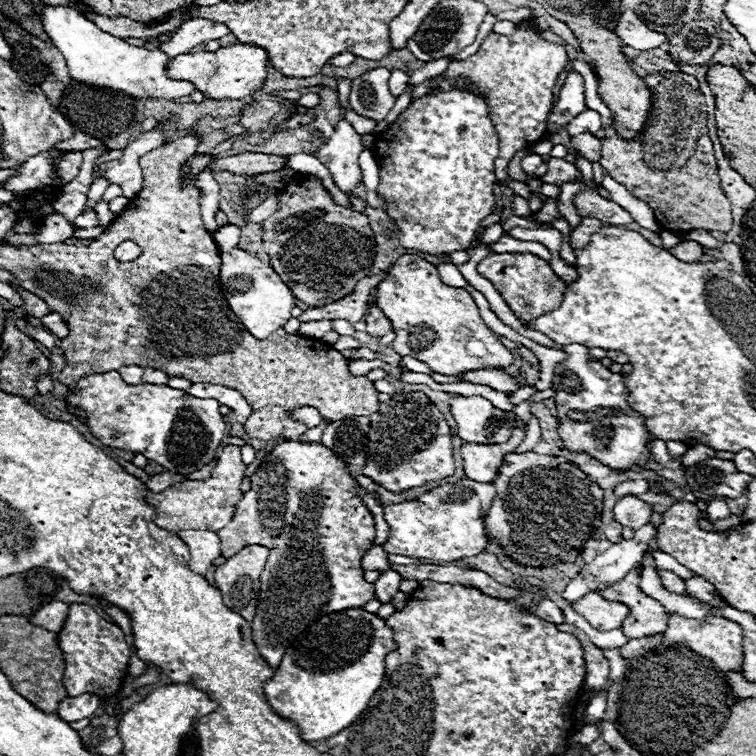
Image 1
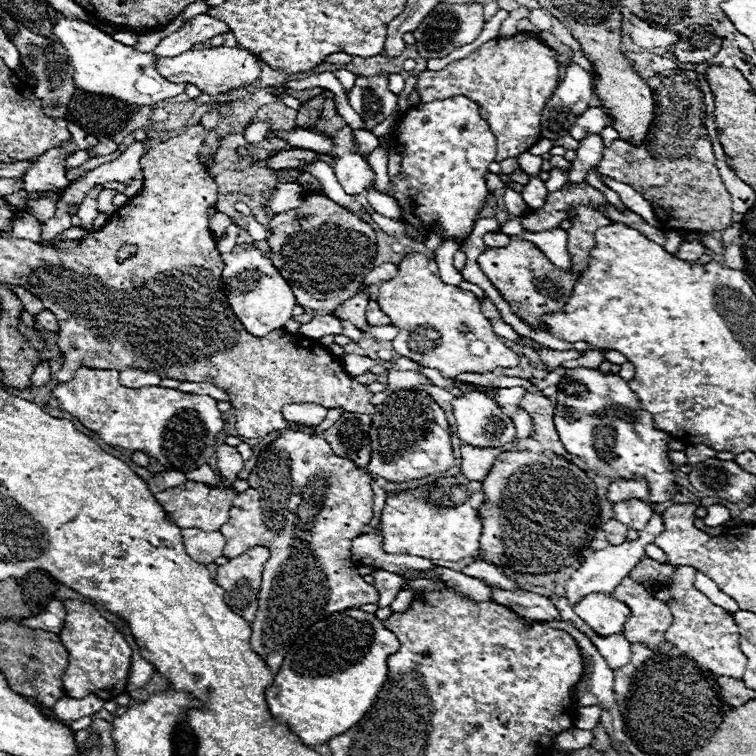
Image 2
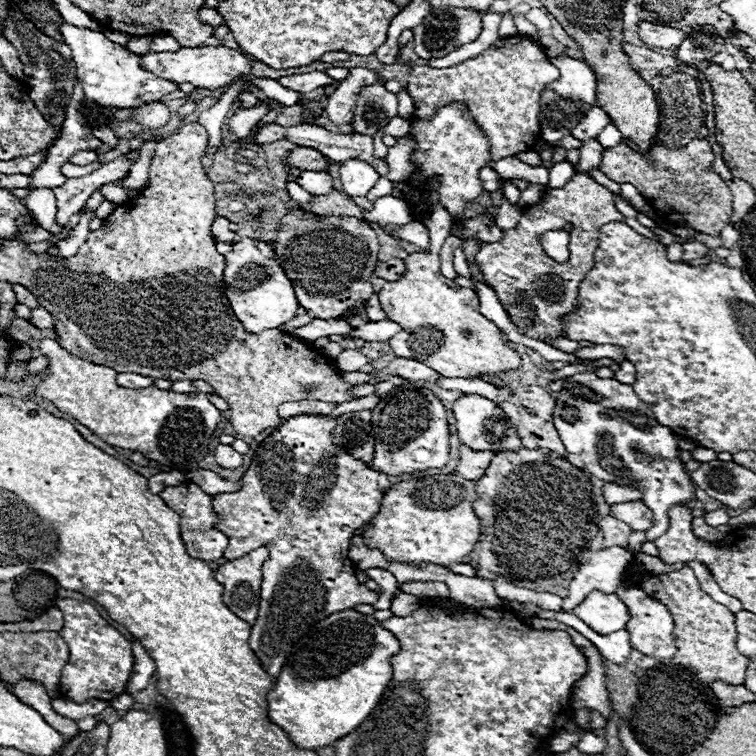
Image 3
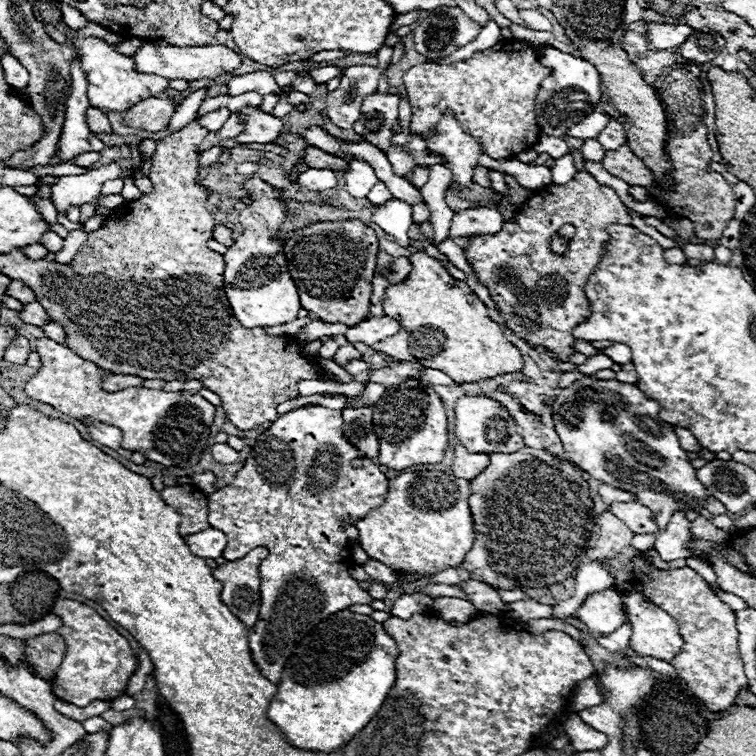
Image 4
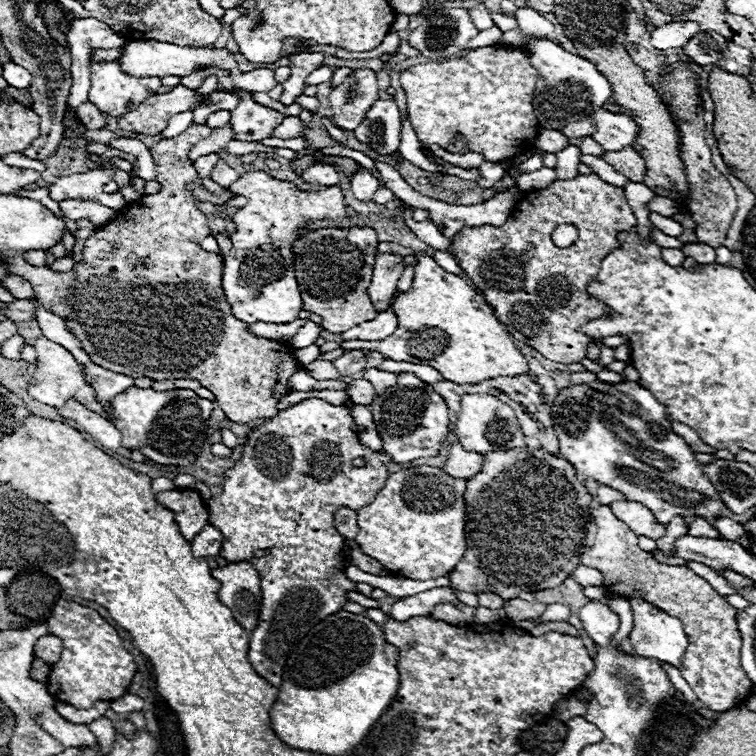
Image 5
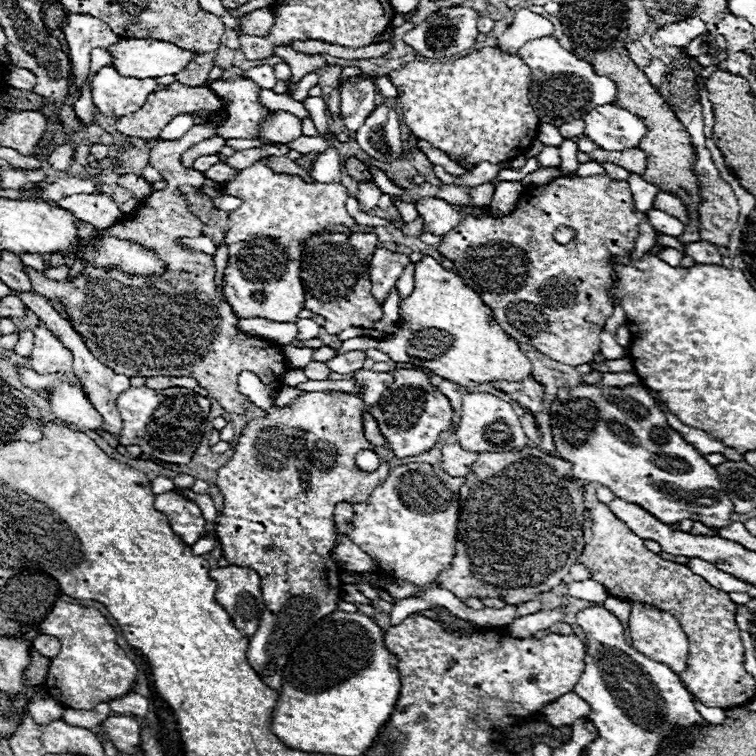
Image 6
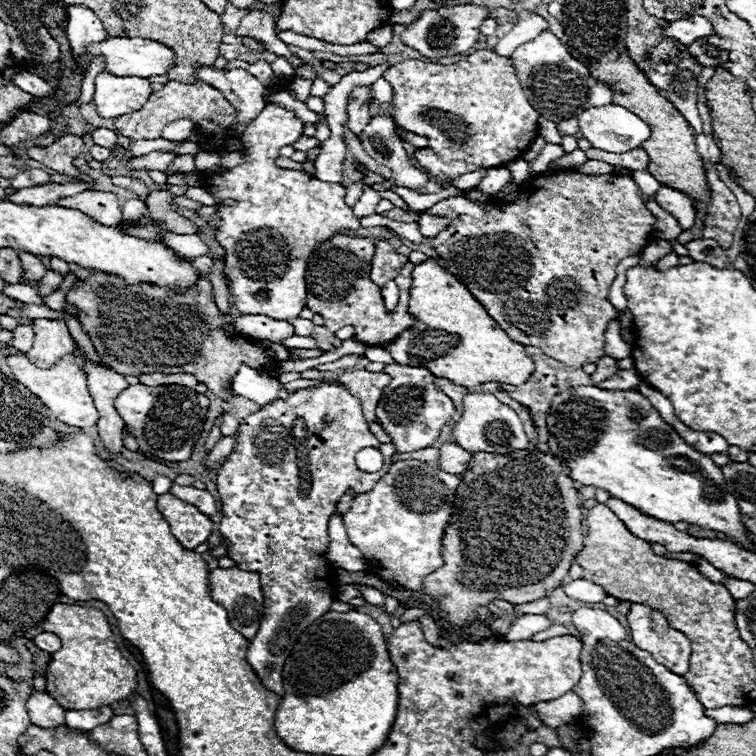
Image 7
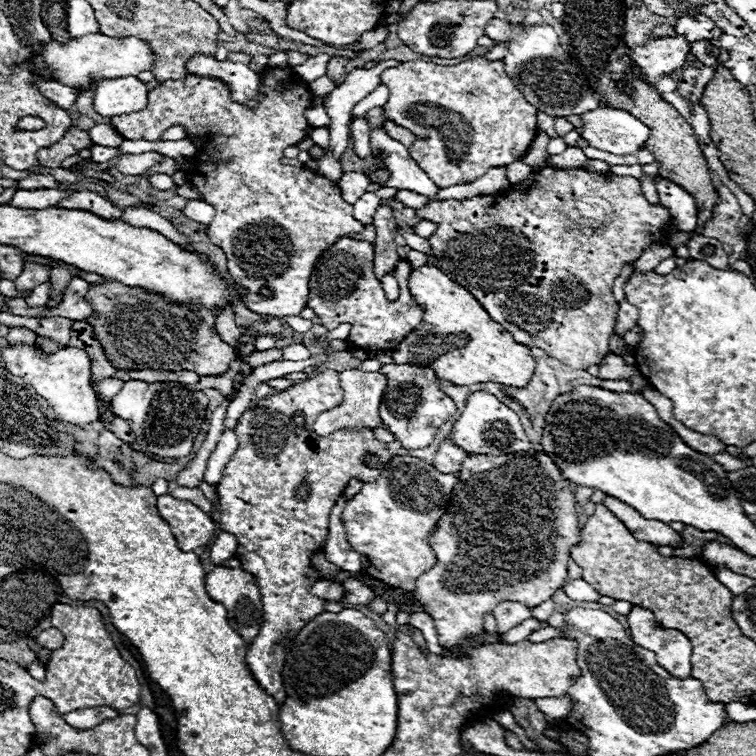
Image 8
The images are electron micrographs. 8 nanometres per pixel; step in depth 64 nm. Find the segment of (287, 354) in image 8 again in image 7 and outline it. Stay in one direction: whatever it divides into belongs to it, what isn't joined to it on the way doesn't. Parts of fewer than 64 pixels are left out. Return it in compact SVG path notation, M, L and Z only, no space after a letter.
M290 348L288 349L288 352L291 359L316 358L325 353L324 351L318 349L298 349L298 348Z

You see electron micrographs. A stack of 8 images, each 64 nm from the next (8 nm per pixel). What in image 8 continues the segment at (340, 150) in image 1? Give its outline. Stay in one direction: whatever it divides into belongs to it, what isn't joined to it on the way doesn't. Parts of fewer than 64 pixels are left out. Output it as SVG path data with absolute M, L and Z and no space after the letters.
M364 192L362 198L354 204L354 216L362 224L372 224L372 216L376 214L376 208L380 206L380 198L374 192Z

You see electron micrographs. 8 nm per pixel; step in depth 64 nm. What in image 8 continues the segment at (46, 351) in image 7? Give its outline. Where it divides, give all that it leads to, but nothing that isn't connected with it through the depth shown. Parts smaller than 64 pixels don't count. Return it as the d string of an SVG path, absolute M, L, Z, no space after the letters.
M60 316L42 318L40 326L36 328L36 334L44 336L44 338L48 336L50 340L54 340L58 344L60 350L64 350L70 346L68 344L70 342L70 326L72 326L72 320L68 320L68 318L60 318Z

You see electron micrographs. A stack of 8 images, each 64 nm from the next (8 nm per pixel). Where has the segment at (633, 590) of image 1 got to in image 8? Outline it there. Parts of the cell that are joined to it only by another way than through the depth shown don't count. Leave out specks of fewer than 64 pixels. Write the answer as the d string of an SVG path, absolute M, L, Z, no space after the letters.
M634 606L628 614L632 640L656 654L660 666L664 666L676 678L690 678L690 640L672 628L662 628L654 614L642 606Z

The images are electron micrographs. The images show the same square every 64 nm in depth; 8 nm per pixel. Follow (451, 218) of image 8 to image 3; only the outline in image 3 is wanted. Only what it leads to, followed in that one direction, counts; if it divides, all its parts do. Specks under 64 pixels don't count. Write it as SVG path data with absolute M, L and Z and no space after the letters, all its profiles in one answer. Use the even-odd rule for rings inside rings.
M574 174L564 188L548 188L542 204L526 206L522 210L518 228L504 232L504 242L482 242L476 254L476 264L520 332L536 340L564 336L560 334L560 316L570 314L576 308L578 284L594 266L594 250L598 246L600 226L620 220L624 220L624 216L616 210L612 192L596 184L588 174ZM566 224L572 226L570 260L566 264L558 264L546 256L538 236L548 230L560 230Z

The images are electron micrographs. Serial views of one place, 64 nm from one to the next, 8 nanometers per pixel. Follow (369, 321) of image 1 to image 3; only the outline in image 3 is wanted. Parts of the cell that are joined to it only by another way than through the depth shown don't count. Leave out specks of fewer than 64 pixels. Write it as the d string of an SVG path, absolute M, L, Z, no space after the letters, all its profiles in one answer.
M378 294L370 296L368 302L366 302L366 314L368 314L368 320L370 322L378 322L378 320L386 320L386 314L380 306L380 300L378 300Z

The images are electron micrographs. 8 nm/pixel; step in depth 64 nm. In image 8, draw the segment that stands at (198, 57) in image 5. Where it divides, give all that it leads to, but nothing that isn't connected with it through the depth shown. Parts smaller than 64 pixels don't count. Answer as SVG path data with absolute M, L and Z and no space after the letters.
M88 34L88 38L68 40L68 44L60 44L52 40L42 52L48 68L54 72L54 78L64 85L87 90L91 84L100 78L122 78L122 76L138 76L144 70L154 68L154 52L150 46L136 38L110 38L104 34Z

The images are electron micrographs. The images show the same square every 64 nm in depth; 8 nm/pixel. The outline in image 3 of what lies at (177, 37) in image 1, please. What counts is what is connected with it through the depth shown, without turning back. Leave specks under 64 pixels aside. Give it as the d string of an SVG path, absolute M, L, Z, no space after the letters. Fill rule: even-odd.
M200 8L198 18L200 18L200 22L204 22L204 24L208 24L208 26L212 26L212 28L216 28L216 26L224 24L222 16L220 16L214 8ZM156 36L152 40L152 46L150 46L154 52L172 52L172 50L180 50L182 46L178 44L178 40L174 36Z

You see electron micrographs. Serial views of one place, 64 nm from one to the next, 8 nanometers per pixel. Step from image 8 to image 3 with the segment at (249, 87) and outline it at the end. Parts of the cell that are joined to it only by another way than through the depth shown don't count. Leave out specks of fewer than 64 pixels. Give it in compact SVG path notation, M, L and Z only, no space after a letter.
M270 124L270 126L266 126L266 128L260 130L260 134L258 134L256 140L258 140L260 144L270 144L270 142L282 140L282 138L294 142L296 146L312 146L314 150L320 150L322 154L328 154L328 158L334 160L334 162L344 162L344 160L348 160L348 158L360 158L360 160L366 160L368 164L372 164L380 176L386 176L386 172L388 172L388 164L386 164L386 162L380 162L380 160L376 160L376 158L372 156L372 154L374 154L374 138L372 138L372 136L366 136L366 134L360 134L360 132L352 132L352 134L332 134L332 132L324 130L322 126L300 124L300 126L294 126L294 128L282 128L282 126L278 126L278 124Z

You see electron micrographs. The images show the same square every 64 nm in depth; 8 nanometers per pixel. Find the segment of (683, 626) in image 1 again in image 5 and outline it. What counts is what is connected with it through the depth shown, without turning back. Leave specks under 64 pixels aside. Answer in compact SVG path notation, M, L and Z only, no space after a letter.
M600 506L592 512L592 516L598 528L596 540L594 546L586 548L580 562L586 566L596 566L604 574L604 582L610 592L624 598L644 598L682 622L688 648L680 664L680 674L690 684L702 706L708 710L726 712L750 696L752 682L740 664L742 640L736 628L736 610L726 602L726 598L688 566L658 564L650 552L640 550L636 534L632 534L632 530L620 522L608 506Z

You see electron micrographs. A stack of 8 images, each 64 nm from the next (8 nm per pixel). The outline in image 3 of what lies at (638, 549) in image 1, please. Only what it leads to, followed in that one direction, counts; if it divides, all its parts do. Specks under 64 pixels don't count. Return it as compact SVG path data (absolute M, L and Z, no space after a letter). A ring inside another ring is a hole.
M596 372L574 374L566 380L564 388L556 394L554 416L562 416L570 426L556 426L562 444L570 454L580 456L584 462L584 470L594 478L604 482L614 482L622 486L636 486L644 492L644 504L654 512L654 528L646 532L646 540L654 542L668 530L668 510L676 504L684 504L694 498L694 484L684 472L684 464L678 460L678 438L672 430L660 426L646 402L638 398L630 384L622 384L614 378L598 378ZM622 546L592 552L590 558L578 566L574 578L570 580L570 594L564 598L564 610L572 612L594 590L612 594L620 586L638 552L640 550Z

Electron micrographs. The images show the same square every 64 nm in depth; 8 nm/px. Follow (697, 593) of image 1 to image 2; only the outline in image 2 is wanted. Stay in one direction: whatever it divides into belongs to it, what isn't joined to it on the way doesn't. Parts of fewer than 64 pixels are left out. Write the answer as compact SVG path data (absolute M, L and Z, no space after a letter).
M696 572L696 580L694 580L694 588L696 590L700 590L712 604L716 604L716 606L720 606L720 608L724 608L724 610L728 610L728 612L736 612L738 610L738 606L736 606L736 602L732 600L732 598L728 598L706 574L700 574L700 572Z

